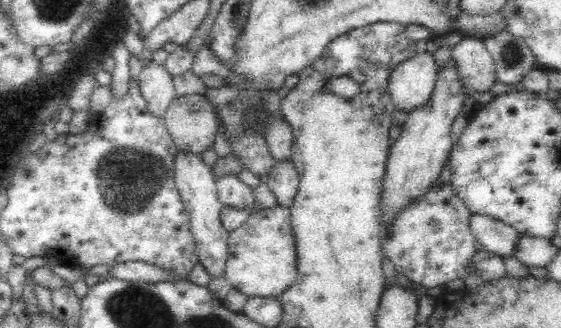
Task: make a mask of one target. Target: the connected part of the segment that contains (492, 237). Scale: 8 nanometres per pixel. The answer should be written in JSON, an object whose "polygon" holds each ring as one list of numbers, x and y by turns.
{"polygon":[[471,213,469,219,471,231,474,233,477,242,482,244,486,251,498,256,513,256,513,248,517,245,517,240,520,236,520,233,514,227,494,217,478,213]]}

